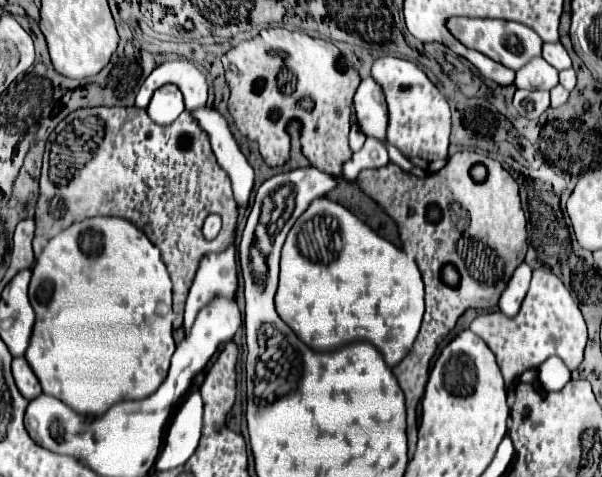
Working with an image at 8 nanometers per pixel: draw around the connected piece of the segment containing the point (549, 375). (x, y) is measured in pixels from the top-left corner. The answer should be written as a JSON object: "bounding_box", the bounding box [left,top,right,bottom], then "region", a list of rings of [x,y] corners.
{"bounding_box":[538,356,570,392],"region":[[[557,356],[548,358],[538,370],[540,384],[546,392],[560,391],[570,381],[570,369]]]}

